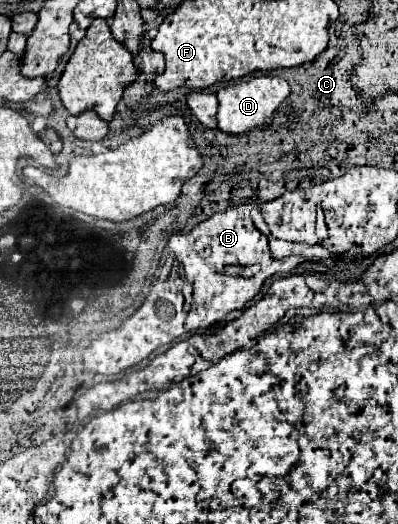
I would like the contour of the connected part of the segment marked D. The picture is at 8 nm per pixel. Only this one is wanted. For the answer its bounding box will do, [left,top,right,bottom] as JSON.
[218,75,290,135]

